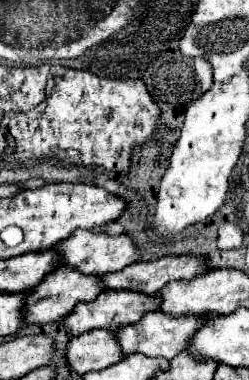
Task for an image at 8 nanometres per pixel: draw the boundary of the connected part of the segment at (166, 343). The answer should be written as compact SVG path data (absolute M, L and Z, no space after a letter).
M149 312L143 316L141 322L131 324L131 326L123 326L117 330L117 340L123 348L123 354L147 354L147 356L159 356L165 360L175 358L179 352L185 350L185 346L191 344L191 338L195 336L195 330L199 330L199 326L205 326L211 318L167 318L167 314L159 314L159 312Z

